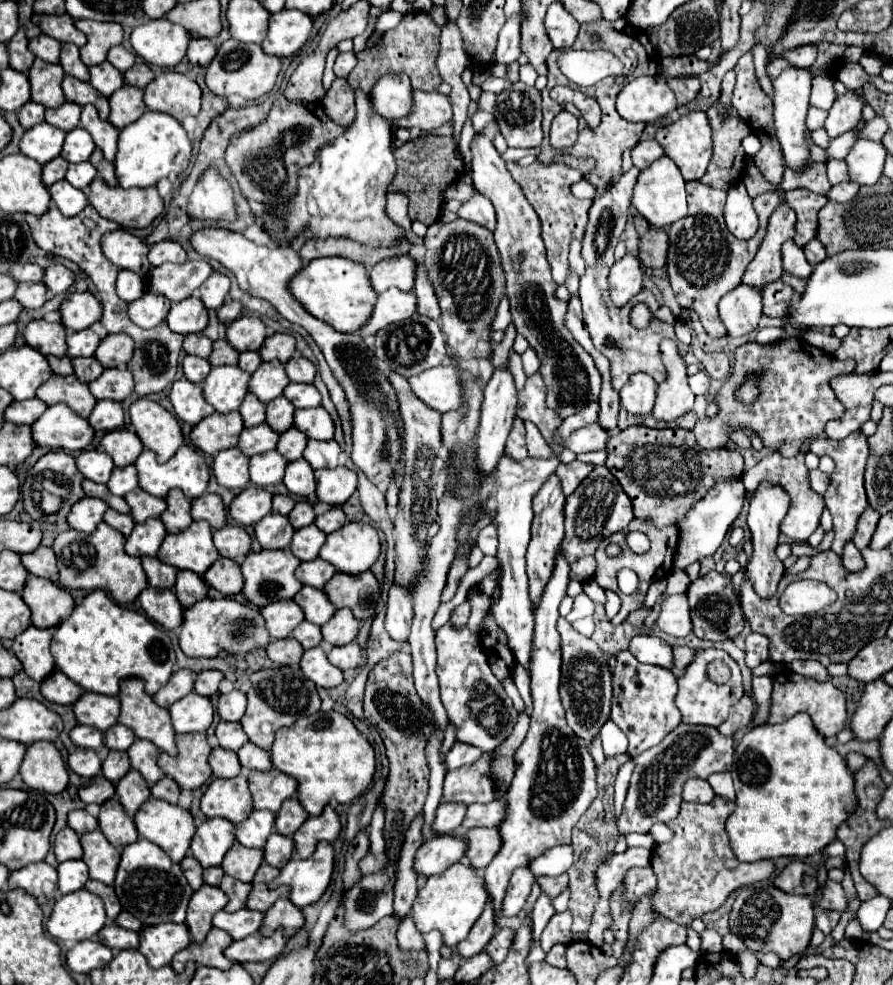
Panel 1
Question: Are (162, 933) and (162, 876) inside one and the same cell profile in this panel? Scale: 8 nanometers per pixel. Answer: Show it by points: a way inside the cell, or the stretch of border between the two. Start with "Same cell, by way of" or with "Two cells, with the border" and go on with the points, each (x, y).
Two cells, with the border (157, 921), (159, 921), (160, 923), (186, 923)

